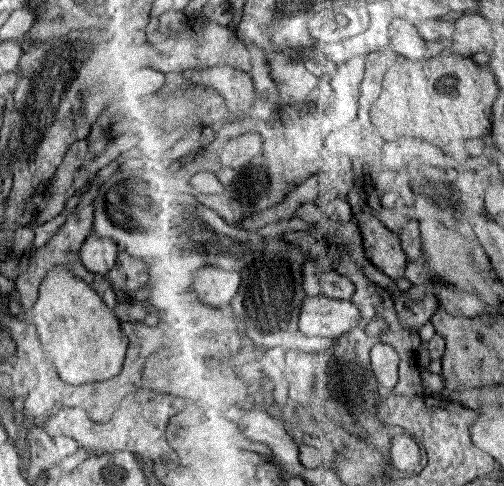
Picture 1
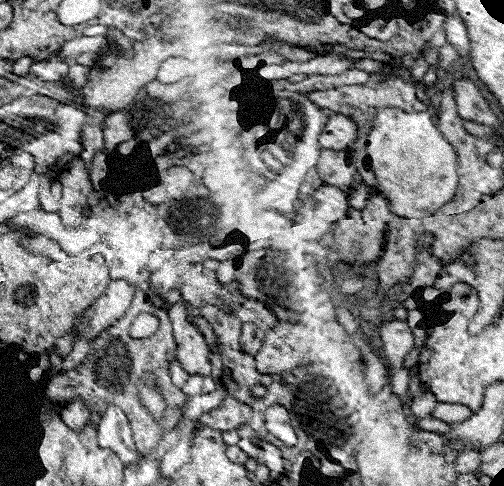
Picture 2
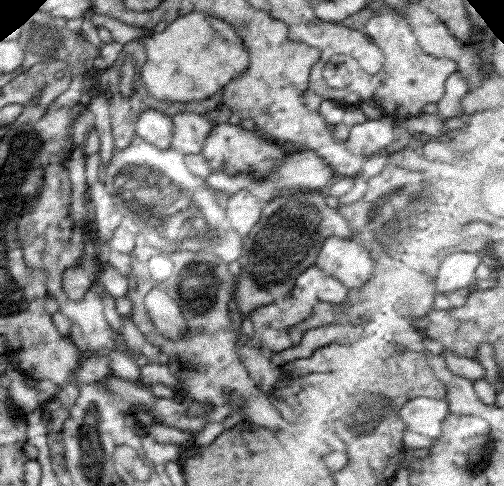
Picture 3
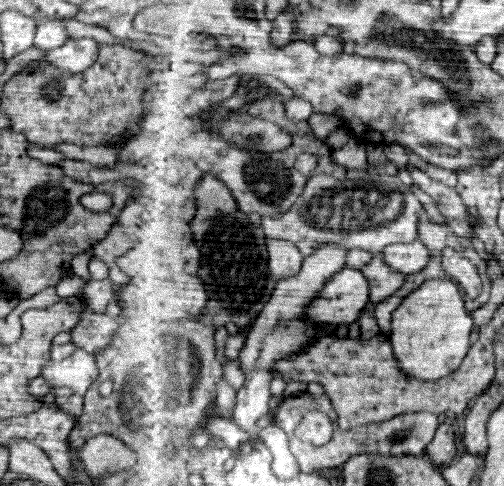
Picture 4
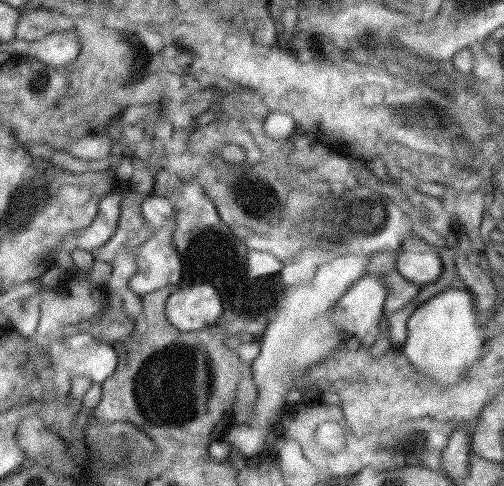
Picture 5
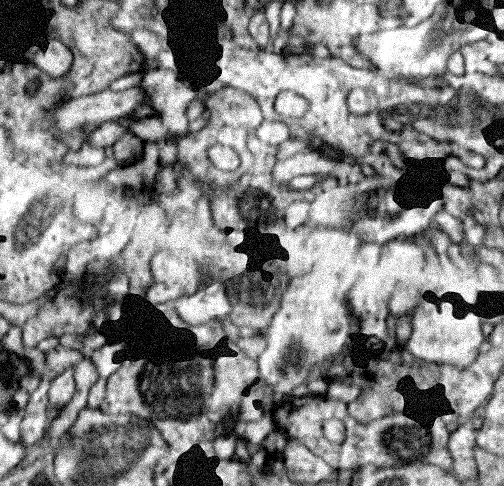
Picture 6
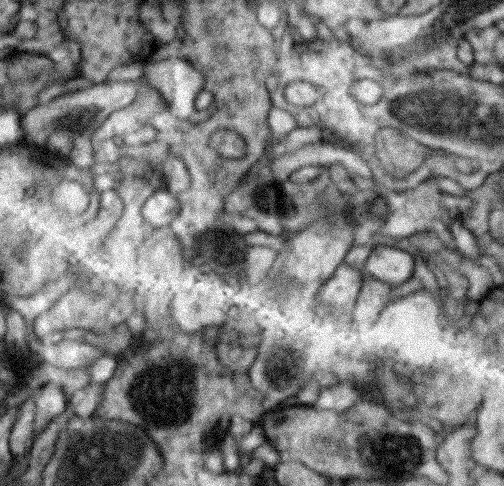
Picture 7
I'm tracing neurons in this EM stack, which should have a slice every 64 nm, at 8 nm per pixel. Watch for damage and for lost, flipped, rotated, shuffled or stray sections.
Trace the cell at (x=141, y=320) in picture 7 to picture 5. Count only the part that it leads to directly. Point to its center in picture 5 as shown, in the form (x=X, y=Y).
(x=133, y=303)

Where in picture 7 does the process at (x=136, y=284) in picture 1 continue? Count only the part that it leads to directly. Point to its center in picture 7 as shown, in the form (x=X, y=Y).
(x=375, y=295)

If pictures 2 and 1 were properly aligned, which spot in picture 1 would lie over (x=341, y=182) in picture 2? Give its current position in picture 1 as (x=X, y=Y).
(x=136, y=289)

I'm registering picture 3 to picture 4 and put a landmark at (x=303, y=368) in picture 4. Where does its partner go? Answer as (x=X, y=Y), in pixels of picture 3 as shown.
(x=308, y=124)

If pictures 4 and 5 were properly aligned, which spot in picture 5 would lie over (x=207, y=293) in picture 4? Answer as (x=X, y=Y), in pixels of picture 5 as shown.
(x=222, y=303)

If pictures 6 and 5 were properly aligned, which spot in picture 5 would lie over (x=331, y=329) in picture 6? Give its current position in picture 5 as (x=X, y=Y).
(x=325, y=334)

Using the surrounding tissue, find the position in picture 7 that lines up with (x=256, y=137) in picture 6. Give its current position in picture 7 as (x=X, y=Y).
(x=265, y=126)

